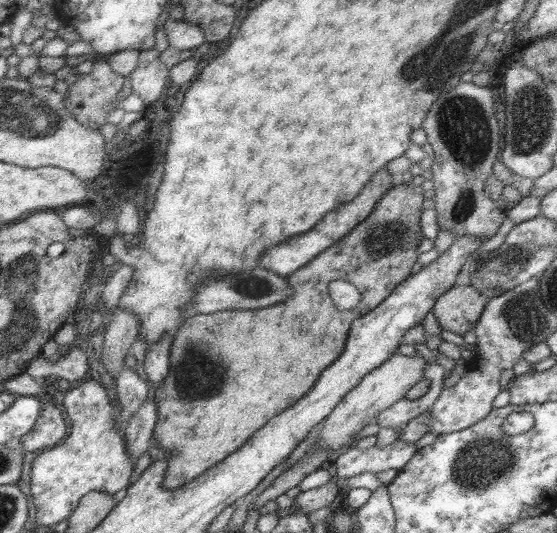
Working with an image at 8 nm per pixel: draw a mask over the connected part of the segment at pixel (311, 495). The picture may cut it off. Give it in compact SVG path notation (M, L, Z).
M336 476L330 478L323 486L318 486L306 491L299 492L294 498L294 504L289 508L276 508L274 512L283 517L289 514L308 515L311 511L317 511L321 507L327 507L331 503L340 501L341 494L337 488Z

